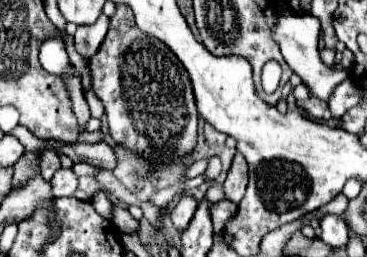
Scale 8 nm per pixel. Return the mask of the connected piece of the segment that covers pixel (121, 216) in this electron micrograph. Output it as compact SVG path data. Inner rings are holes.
M112 206L112 222L120 232L138 232L138 222L130 216L128 210L120 206Z

